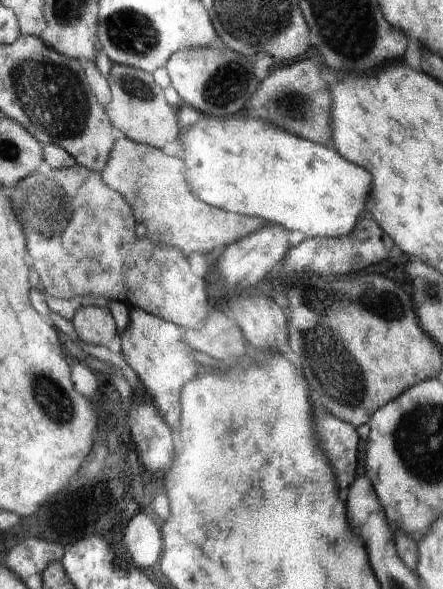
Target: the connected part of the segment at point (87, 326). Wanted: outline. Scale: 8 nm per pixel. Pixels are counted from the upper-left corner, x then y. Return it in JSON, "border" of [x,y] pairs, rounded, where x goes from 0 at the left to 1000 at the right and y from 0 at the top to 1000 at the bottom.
{"border":[[[178,521],[163,543],[178,574],[194,582],[237,587],[251,596],[269,589],[271,569],[251,528],[235,521]]]}

